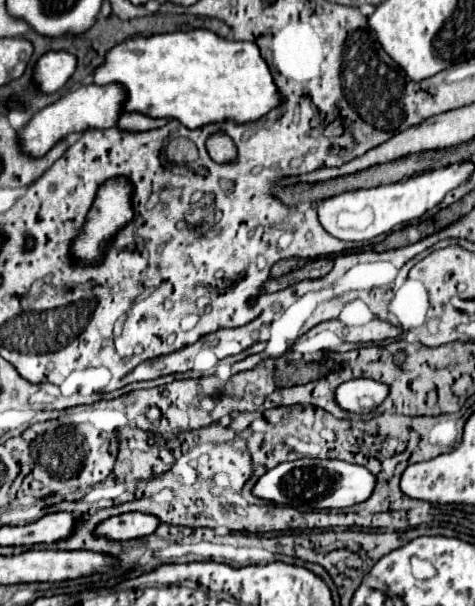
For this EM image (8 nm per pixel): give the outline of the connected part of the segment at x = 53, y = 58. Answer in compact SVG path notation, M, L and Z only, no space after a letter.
M50 50L44 56L40 56L40 60L36 62L32 84L44 94L54 94L68 82L74 70L76 70L74 54L64 50L58 52Z

